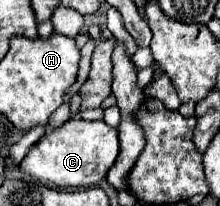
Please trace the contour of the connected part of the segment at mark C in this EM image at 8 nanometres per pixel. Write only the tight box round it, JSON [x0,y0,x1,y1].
[20,118,118,188]

